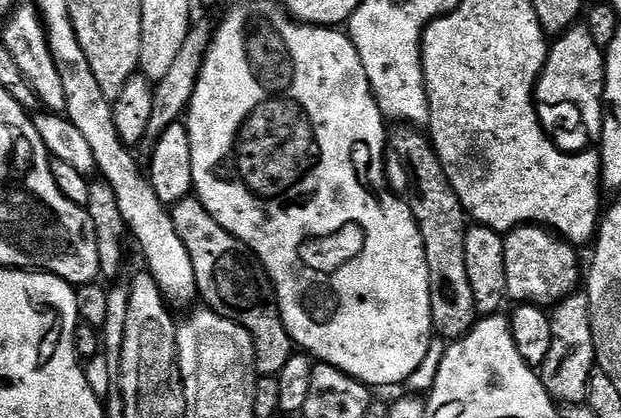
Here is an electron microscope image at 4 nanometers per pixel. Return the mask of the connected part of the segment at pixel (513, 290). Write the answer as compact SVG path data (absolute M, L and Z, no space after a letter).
M525 224L522 226L516 226L514 229L507 231L503 235L504 239L504 289L507 297L513 298L513 303L516 304L527 304L529 306L538 306L541 308L552 308L555 307L557 302L560 302L564 298L569 298L572 294L577 293L579 284L582 282L582 266L580 270L580 262L576 259L577 251L573 249L571 245L563 237L557 236L551 229L545 228L539 224Z

